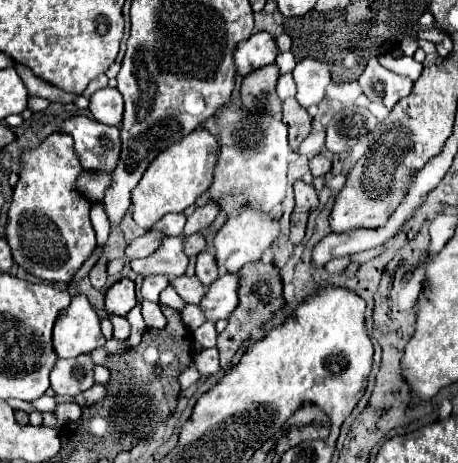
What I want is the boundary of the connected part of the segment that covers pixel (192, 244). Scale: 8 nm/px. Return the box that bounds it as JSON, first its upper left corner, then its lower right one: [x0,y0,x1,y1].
[184,234,206,258]

